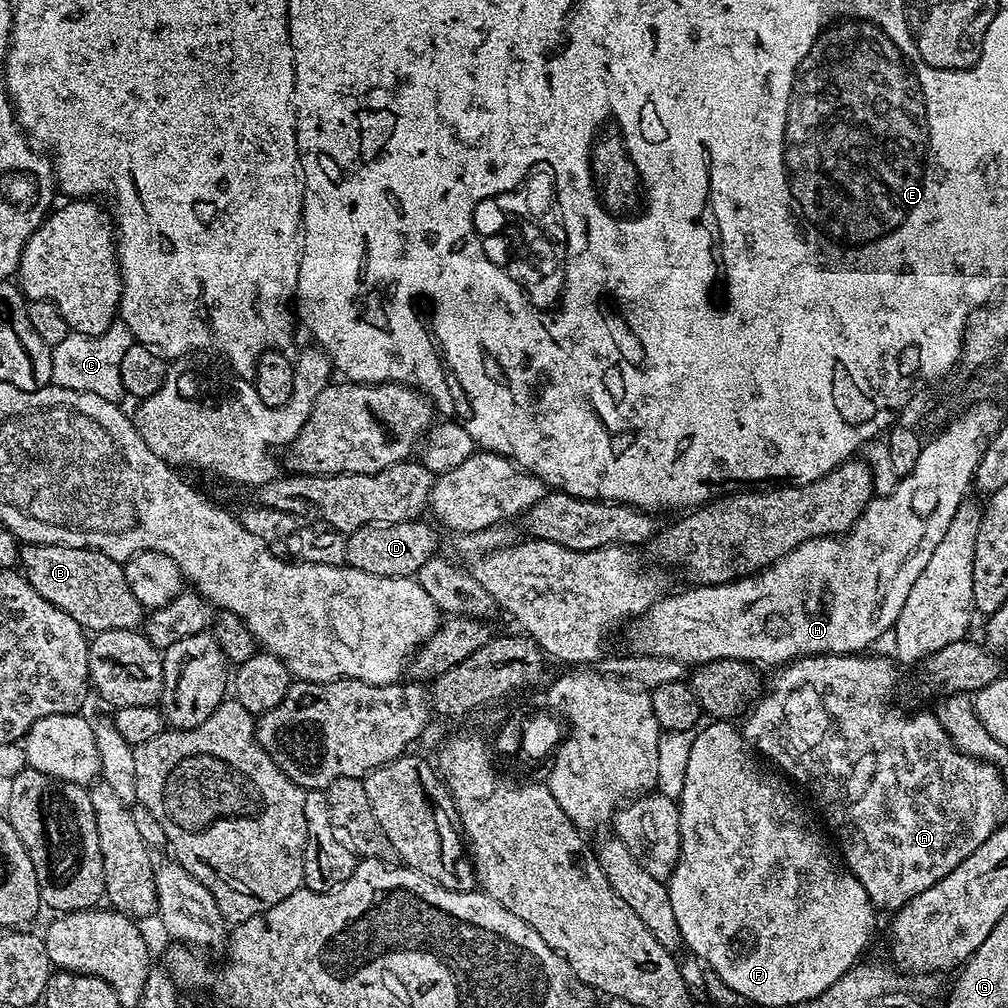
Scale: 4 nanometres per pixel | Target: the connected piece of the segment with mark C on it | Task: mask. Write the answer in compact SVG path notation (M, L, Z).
M122 322L112 323L106 331L97 336L69 331L68 336L62 338L62 342L51 345L52 384L58 388L89 392L107 400L119 401L125 395L119 367L122 366L125 349L133 344L130 330Z

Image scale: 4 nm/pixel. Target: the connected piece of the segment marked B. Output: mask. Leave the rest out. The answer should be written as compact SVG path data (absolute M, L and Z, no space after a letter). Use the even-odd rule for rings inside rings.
M24 544L19 549L18 560L21 565L24 563L23 575L34 586L34 590L38 590L42 598L58 606L58 610L66 610L66 614L70 614L70 618L74 618L74 622L78 622L89 633L119 628L136 630L143 625L146 610L140 605L138 598L134 598L130 584L126 582L124 564L121 561L95 552L93 548L75 548L61 544Z

